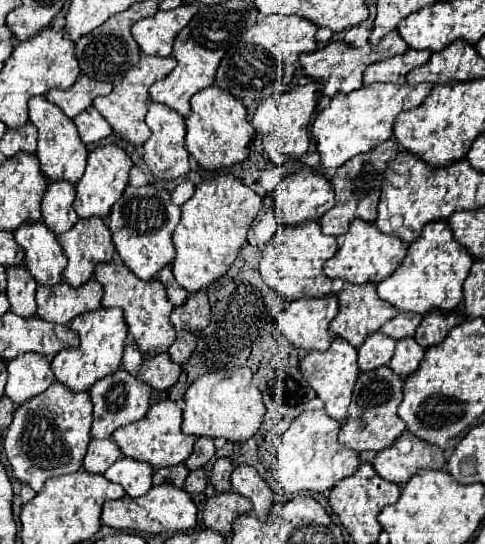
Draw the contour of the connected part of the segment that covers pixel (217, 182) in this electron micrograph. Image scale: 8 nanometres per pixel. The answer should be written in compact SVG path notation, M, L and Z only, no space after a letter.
M217 173L215 177L199 183L193 197L181 205L183 217L173 233L173 245L177 251L173 259L173 273L177 283L189 293L195 293L225 275L245 243L259 207L261 197L233 173Z

